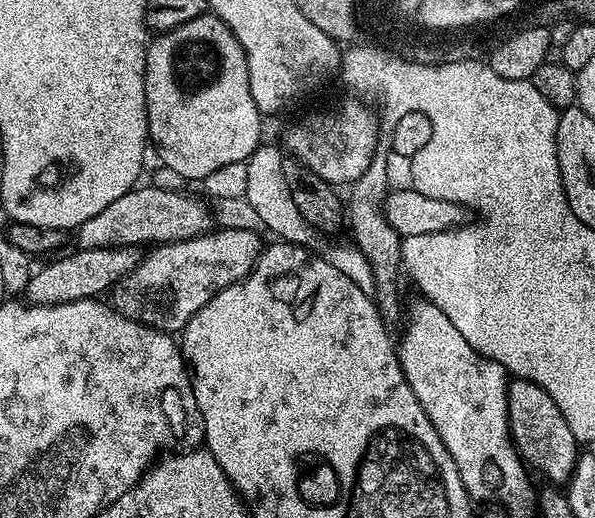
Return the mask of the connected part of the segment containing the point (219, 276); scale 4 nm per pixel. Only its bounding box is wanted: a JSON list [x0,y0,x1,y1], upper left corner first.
[122,229,265,335]

